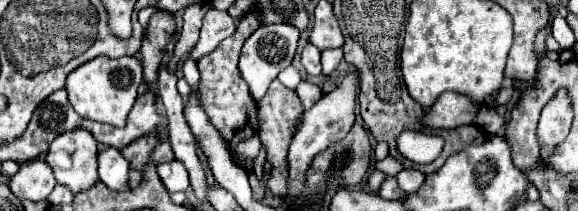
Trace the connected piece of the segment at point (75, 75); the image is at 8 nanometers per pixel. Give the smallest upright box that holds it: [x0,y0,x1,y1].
[65,56,143,126]

